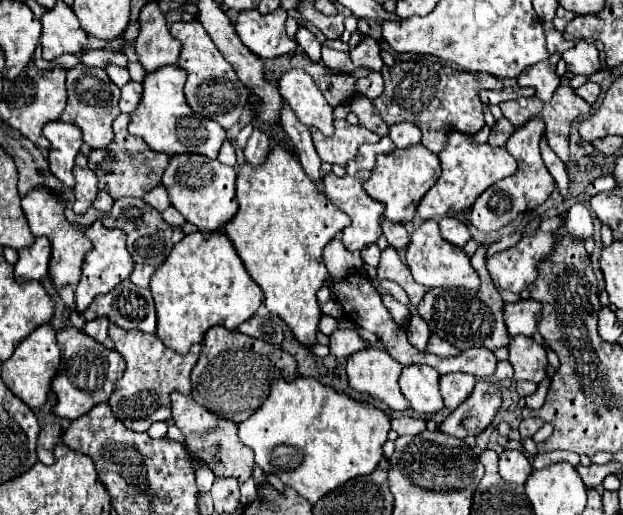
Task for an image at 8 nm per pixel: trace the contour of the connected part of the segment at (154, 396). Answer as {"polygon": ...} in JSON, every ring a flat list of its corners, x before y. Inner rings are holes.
{"polygon":[[110,325,108,329,116,351,126,361,124,377,116,383,108,405,118,421,122,421,130,431,148,431,156,421,168,421,172,417,170,409,170,393,182,391,190,393,190,371,198,361,200,345,192,345,186,355,180,355,168,349,154,333,142,331,124,331,118,325]]}

